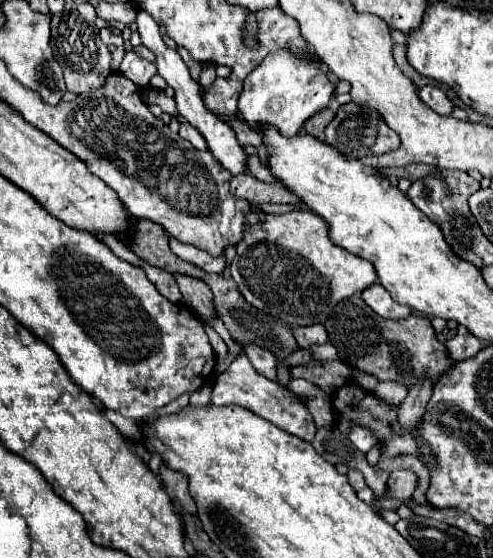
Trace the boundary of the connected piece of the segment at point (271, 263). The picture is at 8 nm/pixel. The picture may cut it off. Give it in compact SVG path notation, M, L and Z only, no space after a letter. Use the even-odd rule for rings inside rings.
M306 210L282 216L268 214L266 222L246 230L242 242L236 246L230 274L246 302L290 326L322 324L338 302L378 282L374 266L332 244L328 224L318 214Z

